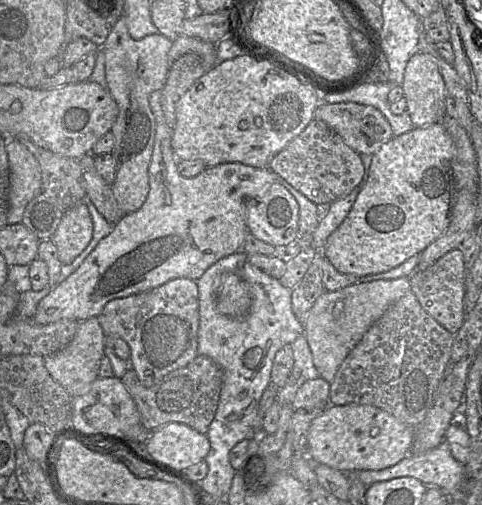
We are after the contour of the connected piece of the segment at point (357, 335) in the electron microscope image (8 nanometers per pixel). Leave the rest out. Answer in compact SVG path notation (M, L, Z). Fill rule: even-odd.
M408 277L357 283L334 292L324 291L304 320L304 335L320 377L331 384L339 367L364 334L392 304L409 291Z

